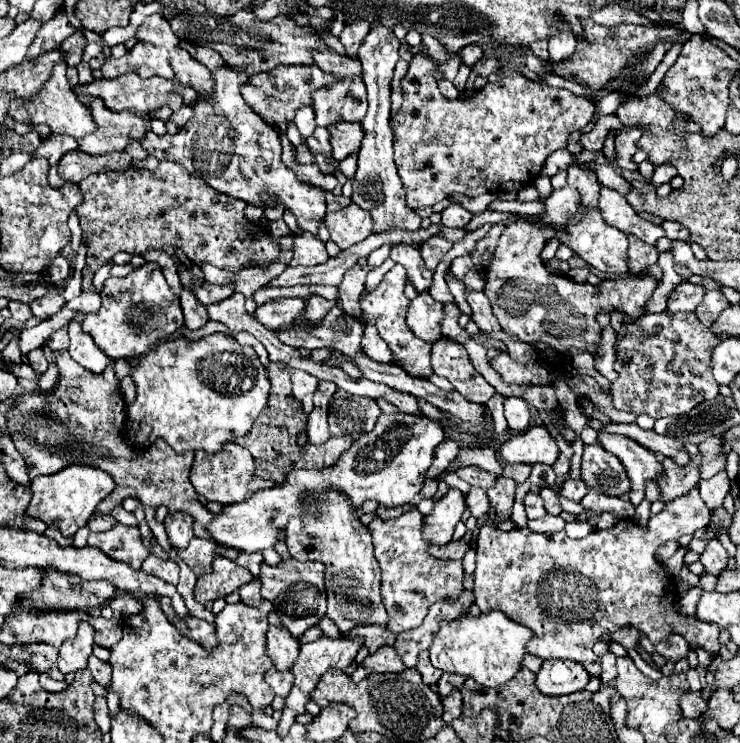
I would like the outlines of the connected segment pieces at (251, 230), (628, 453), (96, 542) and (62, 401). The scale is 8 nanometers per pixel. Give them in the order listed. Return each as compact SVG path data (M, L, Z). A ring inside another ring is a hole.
M160 162L154 172L132 166L126 172L92 174L78 186L84 200L76 212L82 226L82 244L86 246L82 292L74 300L66 302L54 316L20 334L20 350L24 356L32 348L40 348L52 332L68 324L68 320L76 314L88 314L100 308L102 298L92 284L92 278L94 272L106 262L112 262L112 256L118 252L144 256L148 250L172 246L182 250L194 264L212 264L230 272L256 266L266 268L280 254L270 232L246 220L242 210L246 204L242 200L232 200L226 194L216 192L204 180L190 176L176 162Z
M598 434L600 444L612 452L614 456L618 456L628 472L628 478L632 482L632 490L630 490L630 500L634 506L638 506L644 498L644 490L646 490L646 482L660 480L660 472L662 472L662 464L656 460L654 452L648 452L646 448L642 448L640 444L636 444L634 440L626 438L626 436L612 436L612 434Z
M116 524L106 532L90 534L88 546L100 548L110 558L126 562L132 568L140 568L142 562L150 556L150 550L142 544L140 530L136 526L124 524Z
M66 350L64 352L56 352L56 364L60 368L60 380L58 380L56 390L52 390L50 394L18 396L16 406L6 416L8 432L12 434L18 452L24 456L24 460L26 460L26 464L30 468L30 478L36 478L36 476L42 476L42 474L56 474L60 468L64 468L64 466L68 466L72 462L80 462L80 464L90 464L90 466L102 468L116 482L116 492L114 492L116 506L124 498L136 498L144 506L150 506L150 508L166 506L168 512L192 514L194 516L196 536L204 536L204 538L212 540L212 536L208 536L206 524L212 522L214 514L206 510L206 506L198 500L198 494L196 494L196 490L190 484L190 468L192 468L194 452L176 454L176 452L172 452L172 448L168 448L168 444L164 444L164 440L156 440L156 444L152 444L146 452L132 450L132 446L124 440L124 432L126 432L126 402L124 402L124 396L120 392L120 380L116 378L114 364L110 364L102 372L102 376L96 376L94 372L88 372L86 368L80 368L80 364L76 364L76 360L72 360ZM74 442L90 444L90 452L86 452L82 456L70 454L68 444L74 444Z

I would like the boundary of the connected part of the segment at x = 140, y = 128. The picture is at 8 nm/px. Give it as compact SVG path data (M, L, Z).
M100 98L90 102L90 112L98 122L98 130L82 140L78 148L88 154L122 152L130 142L142 140L148 132L146 120L132 112L110 112Z

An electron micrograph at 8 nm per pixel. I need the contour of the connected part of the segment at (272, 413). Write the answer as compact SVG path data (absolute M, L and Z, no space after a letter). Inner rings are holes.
M272 362L268 366L268 378L272 382L272 394L268 398L268 408L264 408L264 412L260 412L260 416L256 418L254 426L250 428L248 436L242 436L240 440L236 440L240 446L248 448L254 456L256 462L256 474L260 478L272 480L276 484L280 484L284 480L284 476L294 468L324 468L324 466L332 466L342 452L346 452L352 444L350 438L336 438L332 436L328 442L324 442L322 446L312 446L306 444L306 450L302 452L296 446L296 436L298 432L302 432L306 428L306 414L302 412L298 400L292 396L292 382L290 382L290 374L284 372L280 368L280 364Z

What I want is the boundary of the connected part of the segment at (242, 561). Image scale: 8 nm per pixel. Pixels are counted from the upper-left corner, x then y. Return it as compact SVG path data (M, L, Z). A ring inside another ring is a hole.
M242 552L238 558L236 558L236 564L238 566L244 566L252 572L252 576L258 576L260 572L260 566L264 562L264 556L260 552L254 552L254 554L248 554L248 552Z

